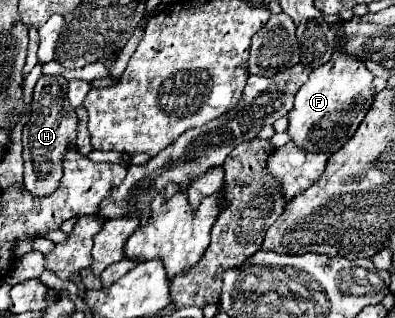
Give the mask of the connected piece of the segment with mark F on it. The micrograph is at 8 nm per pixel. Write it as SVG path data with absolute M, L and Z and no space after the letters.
M341 46L335 48L333 58L325 68L315 68L309 80L295 96L295 108L289 112L291 140L307 152L337 152L359 128L367 110L375 98L373 74L365 68L363 60L355 54L347 54Z

